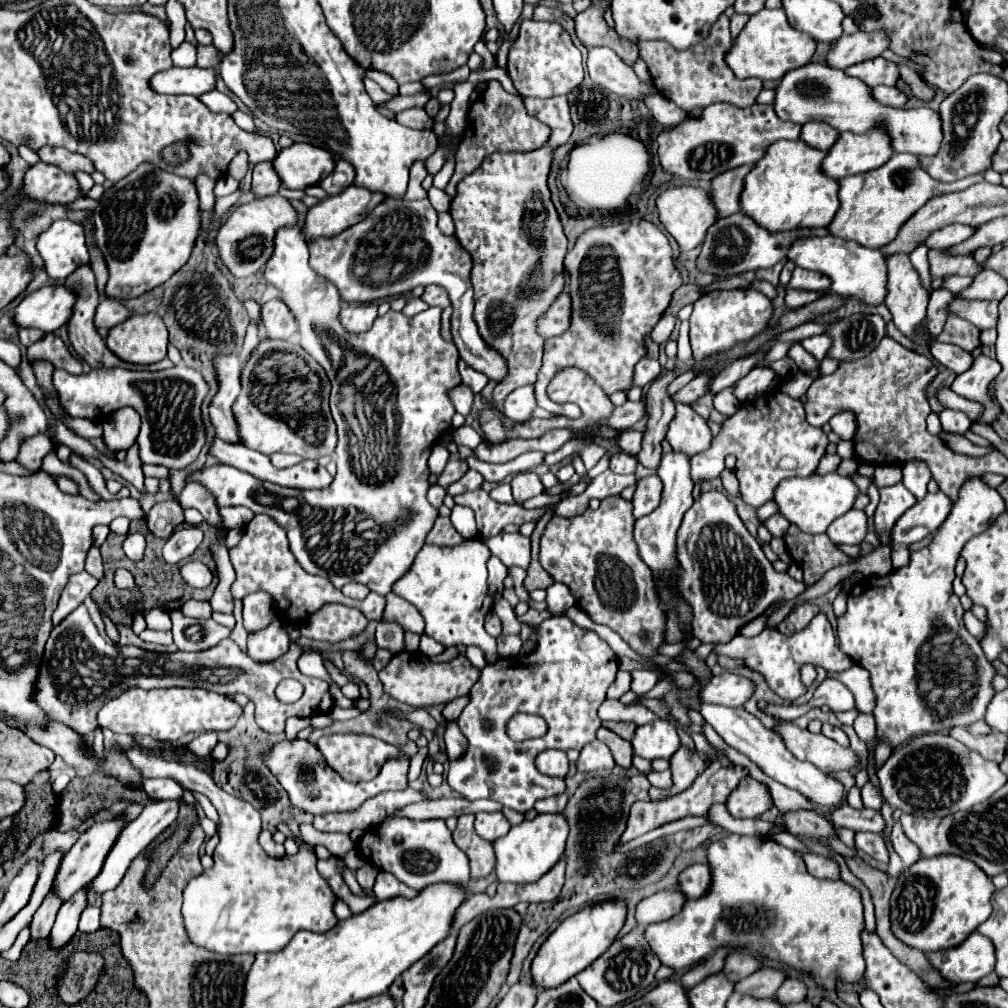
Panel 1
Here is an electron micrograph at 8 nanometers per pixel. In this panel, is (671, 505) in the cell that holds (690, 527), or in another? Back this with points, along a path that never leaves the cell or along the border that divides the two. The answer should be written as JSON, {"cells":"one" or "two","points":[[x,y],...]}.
{"cells":"two","points":[[675,585],[676,581],[680,578],[680,560],[677,556],[676,533],[680,528],[685,512],[688,512],[689,508],[693,507],[694,500]]}

